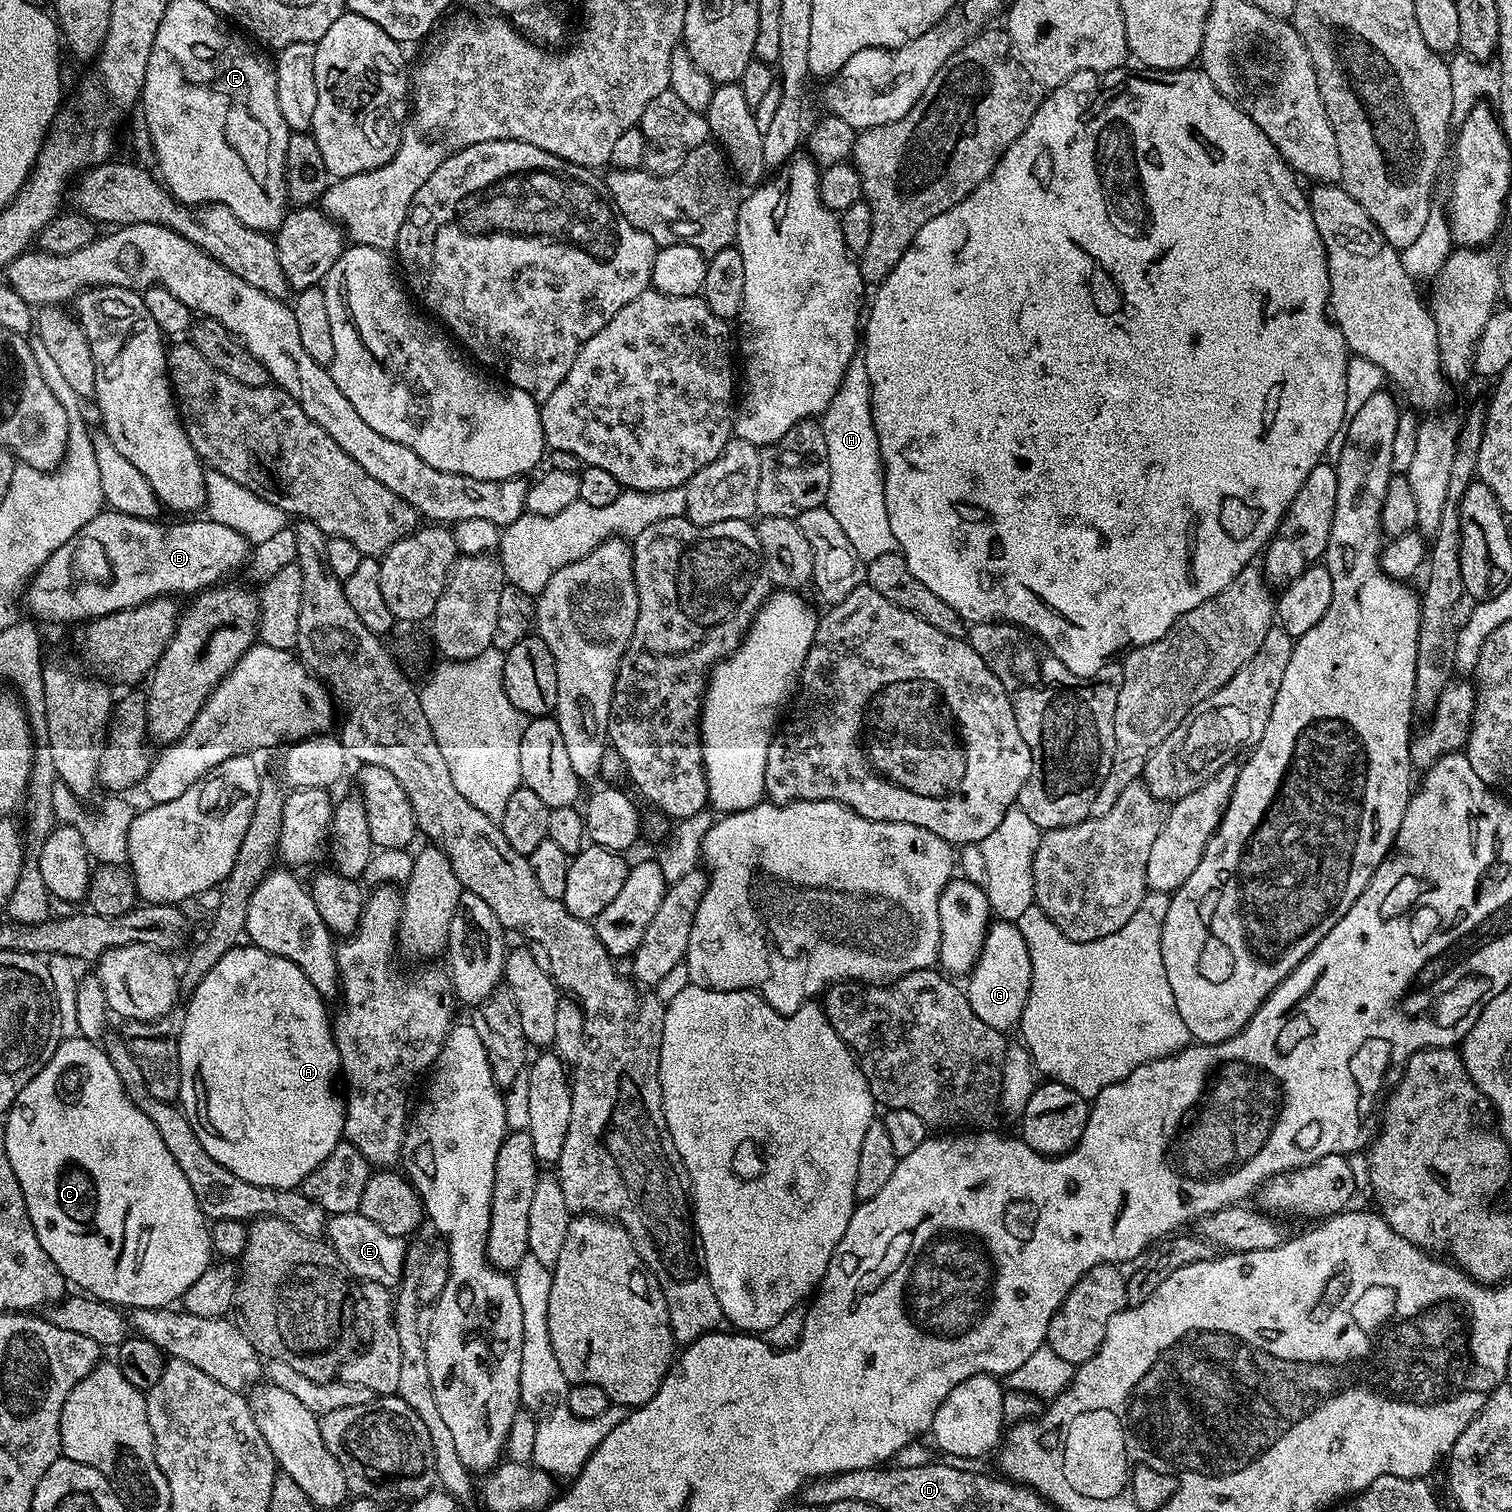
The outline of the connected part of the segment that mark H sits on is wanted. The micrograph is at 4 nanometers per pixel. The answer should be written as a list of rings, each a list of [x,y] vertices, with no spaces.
[[[863,355],[852,357],[830,406],[822,413],[822,427],[830,466],[830,490],[826,501],[830,514],[834,514],[838,526],[842,526],[854,550],[858,550],[861,561],[897,551],[894,530],[890,528],[890,518],[886,514],[884,463],[880,457],[878,434],[874,430],[872,387]]]

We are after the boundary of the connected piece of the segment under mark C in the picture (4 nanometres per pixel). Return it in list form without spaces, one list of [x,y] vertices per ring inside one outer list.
[[[61,1039],[60,1045],[54,1050],[50,1062],[42,1066],[42,1070],[18,1094],[11,1108],[6,1113],[2,1134],[6,1138],[6,1158],[10,1158],[10,1170],[18,1178],[18,1186],[22,1186],[22,1194],[26,1198],[26,1210],[30,1214],[30,1222],[34,1226],[34,1234],[38,1242],[42,1242],[42,1250],[50,1254],[54,1266],[64,1275],[69,1285],[77,1284],[81,1293],[95,1296],[114,1304],[120,1310],[133,1308],[167,1308],[175,1305],[202,1278],[202,1274],[214,1260],[212,1250],[212,1234],[209,1221],[198,1206],[198,1198],[194,1198],[194,1190],[190,1190],[190,1182],[186,1182],[186,1174],[182,1174],[178,1162],[174,1162],[170,1150],[166,1150],[166,1142],[162,1142],[154,1122],[138,1110],[138,1106],[130,1102],[123,1082],[118,1078],[114,1066],[110,1064],[107,1054],[99,1043],[88,1039]]]

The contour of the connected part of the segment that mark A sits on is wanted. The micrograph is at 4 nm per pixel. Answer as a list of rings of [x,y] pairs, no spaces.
[[[237,946],[224,954],[206,978],[198,984],[187,999],[188,1009],[184,1012],[184,1025],[178,1028],[180,1042],[180,1098],[179,1107],[190,1122],[202,1150],[214,1158],[230,1174],[242,1178],[259,1188],[286,1188],[296,1190],[303,1185],[304,1179],[323,1162],[341,1143],[344,1135],[344,1106],[338,1095],[338,1073],[340,1072],[340,1055],[336,1049],[336,1039],[332,1037],[332,1020],[330,1008],[324,997],[314,990],[314,982],[286,958],[278,958],[266,950],[255,946]]]

